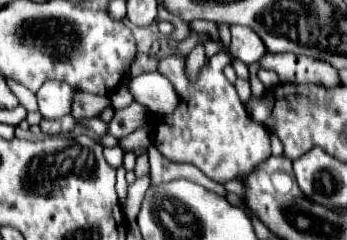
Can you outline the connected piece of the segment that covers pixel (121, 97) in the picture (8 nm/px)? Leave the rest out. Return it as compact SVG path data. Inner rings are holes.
M125 85L121 86L116 92L114 92L110 96L110 100L112 101L112 106L115 110L125 108L134 102L132 94L130 94L130 91Z

